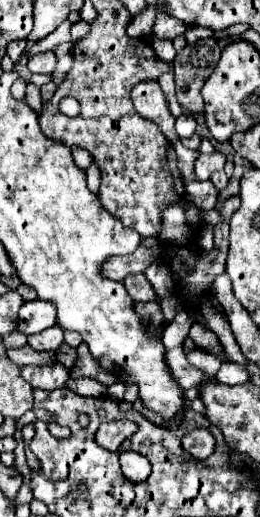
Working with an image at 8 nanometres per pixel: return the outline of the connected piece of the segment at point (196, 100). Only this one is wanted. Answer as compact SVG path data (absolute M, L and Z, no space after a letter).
M214 38L196 40L194 44L186 44L174 58L174 80L176 80L176 96L184 110L202 112L202 86L206 78L212 74L214 64L218 64L220 46Z

